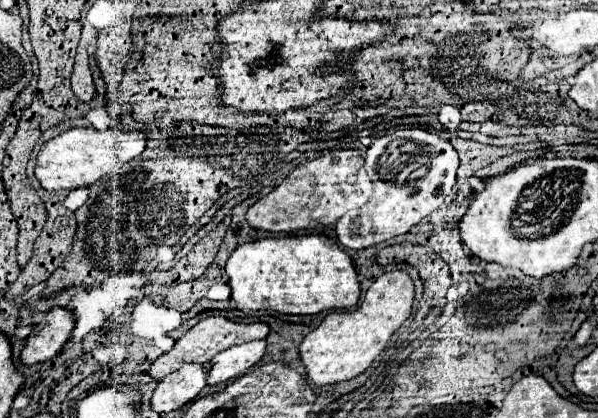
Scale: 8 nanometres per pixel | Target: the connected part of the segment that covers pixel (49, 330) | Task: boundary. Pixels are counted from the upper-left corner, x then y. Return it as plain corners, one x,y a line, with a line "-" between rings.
55,307
45,315
45,327
33,335
27,337
27,345
21,351
21,361
25,365
41,363
47,359
53,359
63,345
69,341
71,331
75,329
75,317
73,311

